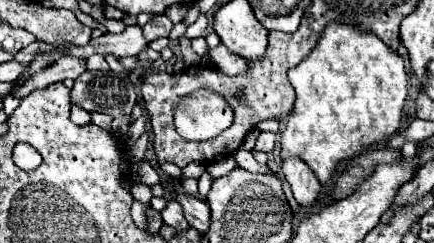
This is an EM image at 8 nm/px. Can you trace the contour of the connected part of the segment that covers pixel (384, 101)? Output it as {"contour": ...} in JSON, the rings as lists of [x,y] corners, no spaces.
{"contour":[[[339,23],[327,25],[327,31],[323,31],[315,51],[311,51],[311,55],[289,71],[289,81],[297,93],[297,99],[285,131],[281,133],[281,157],[303,159],[321,185],[329,185],[333,171],[341,161],[353,159],[355,155],[379,145],[383,139],[389,141],[395,133],[399,133],[407,97],[407,73],[403,59],[381,43],[377,35],[367,35],[355,27]]]}

